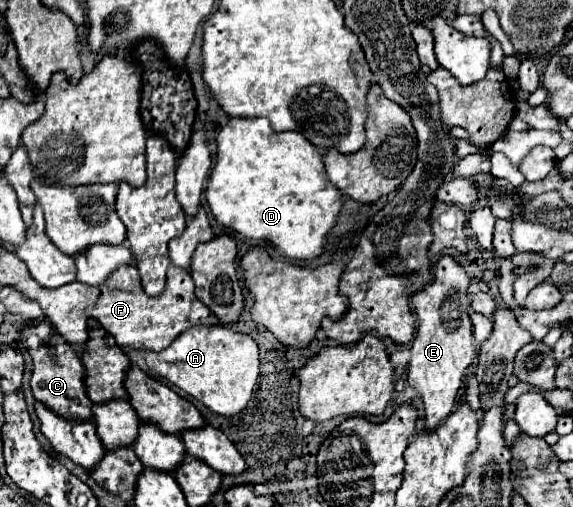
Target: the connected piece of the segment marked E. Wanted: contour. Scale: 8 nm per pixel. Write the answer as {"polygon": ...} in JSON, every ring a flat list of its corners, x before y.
{"polygon":[[441,256,433,266,433,282,411,298,419,326,411,346,407,384,413,386,423,398,427,428,435,428,447,414,453,412,457,392,463,386,465,368,477,354,477,346,471,336,473,326,467,314,469,282,469,274,453,256]]}

